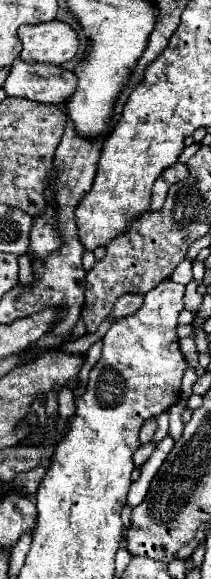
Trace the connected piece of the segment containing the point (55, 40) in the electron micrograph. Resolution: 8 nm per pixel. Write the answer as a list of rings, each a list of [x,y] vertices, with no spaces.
[[[50,20],[34,26],[24,24],[20,28],[20,40],[20,58],[26,62],[64,64],[72,60],[80,48],[76,30],[62,20]]]

